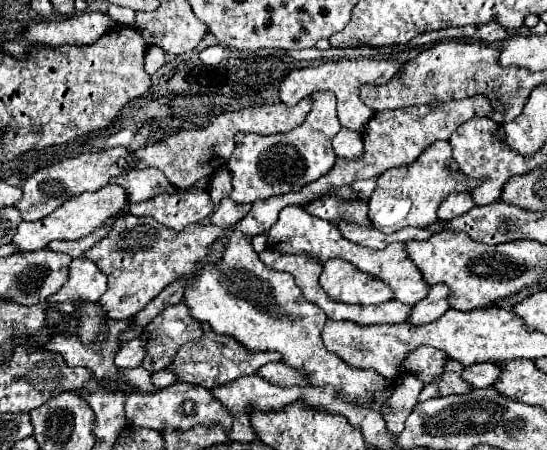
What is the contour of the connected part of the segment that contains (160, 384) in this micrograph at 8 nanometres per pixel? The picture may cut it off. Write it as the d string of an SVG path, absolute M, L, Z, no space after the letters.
M164 368L164 370L160 370L160 372L154 372L154 374L152 374L152 382L154 382L154 386L156 386L156 388L160 388L160 390L162 390L162 388L168 388L170 384L174 384L174 382L176 382L176 376L174 376L170 370L166 370L166 368Z

